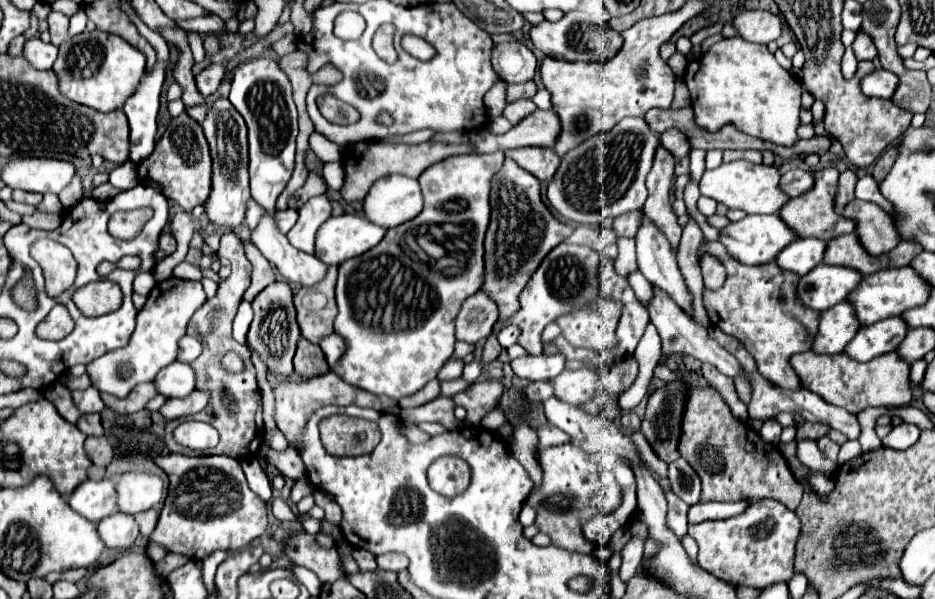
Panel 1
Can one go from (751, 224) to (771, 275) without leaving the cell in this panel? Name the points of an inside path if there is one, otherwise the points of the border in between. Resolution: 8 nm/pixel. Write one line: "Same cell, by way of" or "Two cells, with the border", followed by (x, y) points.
Two cells, with the border (720, 240), (721, 244), (725, 245), (728, 253), (740, 263), (744, 263), (744, 265), (756, 266), (775, 261)

